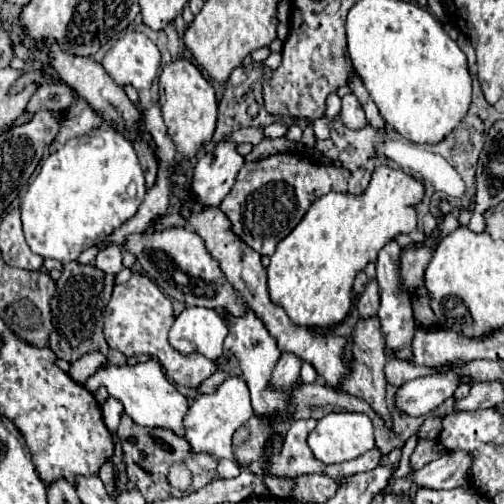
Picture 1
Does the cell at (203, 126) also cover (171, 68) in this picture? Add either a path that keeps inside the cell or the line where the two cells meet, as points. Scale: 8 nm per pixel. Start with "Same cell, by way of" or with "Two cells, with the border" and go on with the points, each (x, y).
Same cell, by way of (207, 116)

